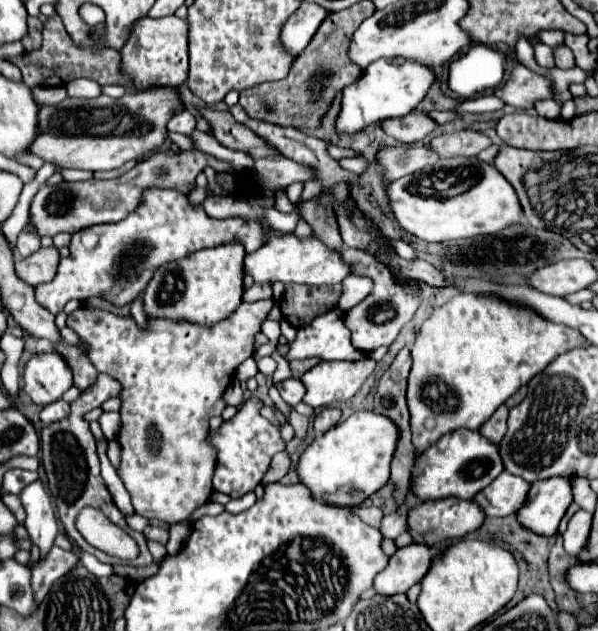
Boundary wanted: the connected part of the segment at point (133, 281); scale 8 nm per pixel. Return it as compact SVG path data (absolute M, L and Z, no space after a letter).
M152 188L144 192L144 202L122 222L98 224L72 234L70 252L78 254L78 258L62 258L54 280L36 286L36 300L52 314L62 312L72 298L88 300L92 296L102 296L114 306L122 306L132 302L146 288L160 264L228 242L240 242L246 252L256 252L262 246L260 222L244 222L240 218L216 220L206 216L202 206L192 208L184 194Z

